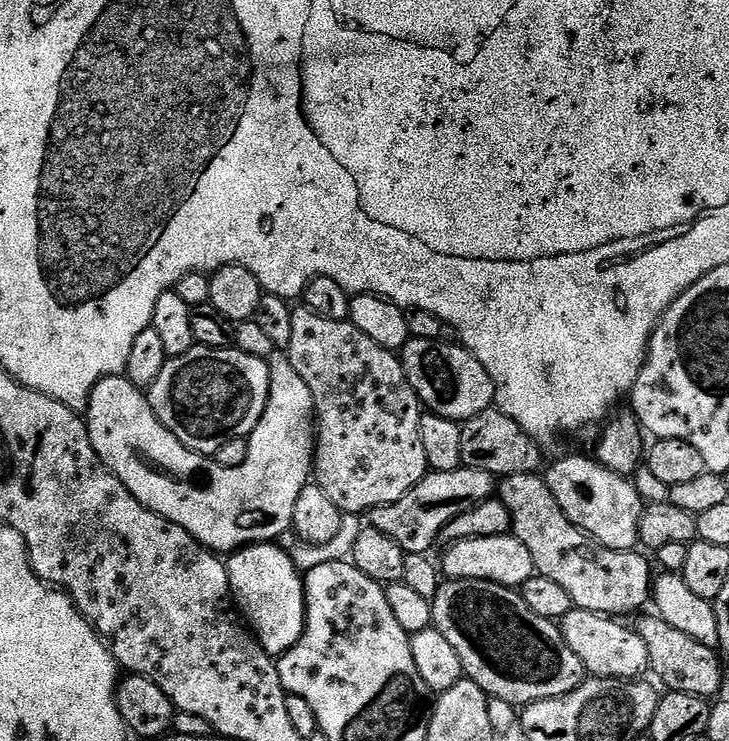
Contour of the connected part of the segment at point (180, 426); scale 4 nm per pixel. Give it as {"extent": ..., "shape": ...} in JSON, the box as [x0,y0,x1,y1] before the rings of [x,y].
{"extent":[146,344,270,454],"shape":[[[201,344],[186,350],[186,354],[169,356],[162,366],[162,374],[154,378],[146,395],[154,414],[187,448],[195,452],[214,454],[226,442],[251,436],[268,405],[270,390],[270,364],[268,360],[254,358],[235,346],[207,348]]]}

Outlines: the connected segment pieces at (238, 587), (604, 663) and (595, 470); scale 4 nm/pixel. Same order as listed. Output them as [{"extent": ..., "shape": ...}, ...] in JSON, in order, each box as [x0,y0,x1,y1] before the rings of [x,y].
[{"extent":[226,542,304,658],"shape":[[[265,542],[263,544],[250,544],[247,548],[237,548],[235,552],[231,553],[226,560],[228,566],[228,577],[230,578],[230,586],[232,587],[232,598],[235,607],[238,609],[241,617],[246,621],[251,633],[255,636],[256,641],[273,656],[279,658],[284,653],[290,651],[292,647],[298,642],[298,638],[302,638],[304,633],[304,576],[294,566],[294,562],[290,558],[290,554],[286,549],[280,547],[276,542]]]},{"extent":[558,606,650,680],"shape":[[[575,606],[558,623],[560,633],[566,638],[566,646],[582,658],[582,666],[589,677],[634,680],[649,671],[650,650],[646,650],[646,642],[636,633],[635,627],[628,625],[627,628],[619,619]]]},{"extent":[546,456,646,551],"shape":[[[564,456],[546,468],[546,479],[558,506],[586,534],[610,550],[633,551],[640,544],[640,519],[646,501],[627,476],[611,472],[595,459]]]}]

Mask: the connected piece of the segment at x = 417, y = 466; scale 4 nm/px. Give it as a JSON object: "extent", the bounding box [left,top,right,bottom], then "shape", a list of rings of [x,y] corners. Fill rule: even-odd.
{"extent":[286,306,430,516],"shape":[[[303,306],[297,307],[293,311],[292,317],[294,322],[292,323],[290,346],[286,350],[286,358],[290,362],[290,366],[294,366],[294,370],[298,370],[298,374],[302,374],[302,382],[306,382],[306,386],[310,386],[310,394],[314,398],[314,406],[316,407],[314,483],[326,494],[326,498],[330,498],[330,502],[334,502],[334,506],[338,506],[338,510],[342,514],[350,516],[368,514],[373,508],[381,508],[390,502],[398,502],[398,498],[402,498],[410,490],[414,490],[414,486],[418,486],[418,482],[422,482],[422,478],[430,471],[426,462],[426,450],[422,446],[422,430],[420,429],[422,405],[420,397],[410,386],[403,359],[397,353],[386,350],[386,346],[378,346],[378,342],[373,342],[367,334],[362,334],[362,330],[358,330],[358,326],[354,326],[349,319],[322,318]]]}

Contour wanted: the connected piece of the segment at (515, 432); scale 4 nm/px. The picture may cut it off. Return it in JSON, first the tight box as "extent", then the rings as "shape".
{"extent":[462,406,541,478],"shape":[[[493,406],[474,418],[463,421],[462,424],[462,465],[474,470],[482,470],[494,478],[539,473],[541,445],[536,443],[514,418],[502,414],[500,409]]]}

